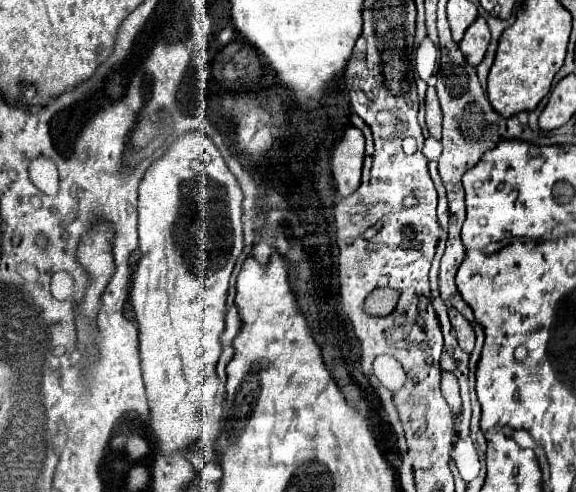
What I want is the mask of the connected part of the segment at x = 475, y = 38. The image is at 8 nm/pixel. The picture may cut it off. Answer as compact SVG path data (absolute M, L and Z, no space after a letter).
M476 18L472 22L472 26L466 30L462 42L458 44L462 54L466 56L466 62L470 66L478 66L484 58L484 52L488 48L488 42L490 42L490 30L488 30L488 24L484 18Z

